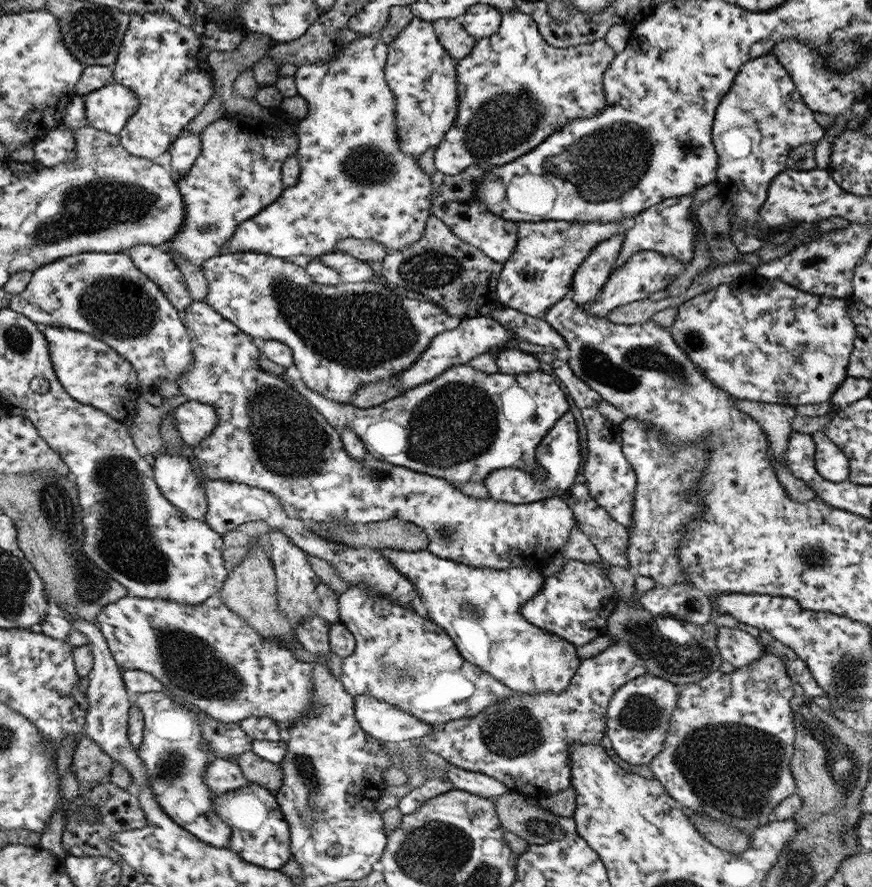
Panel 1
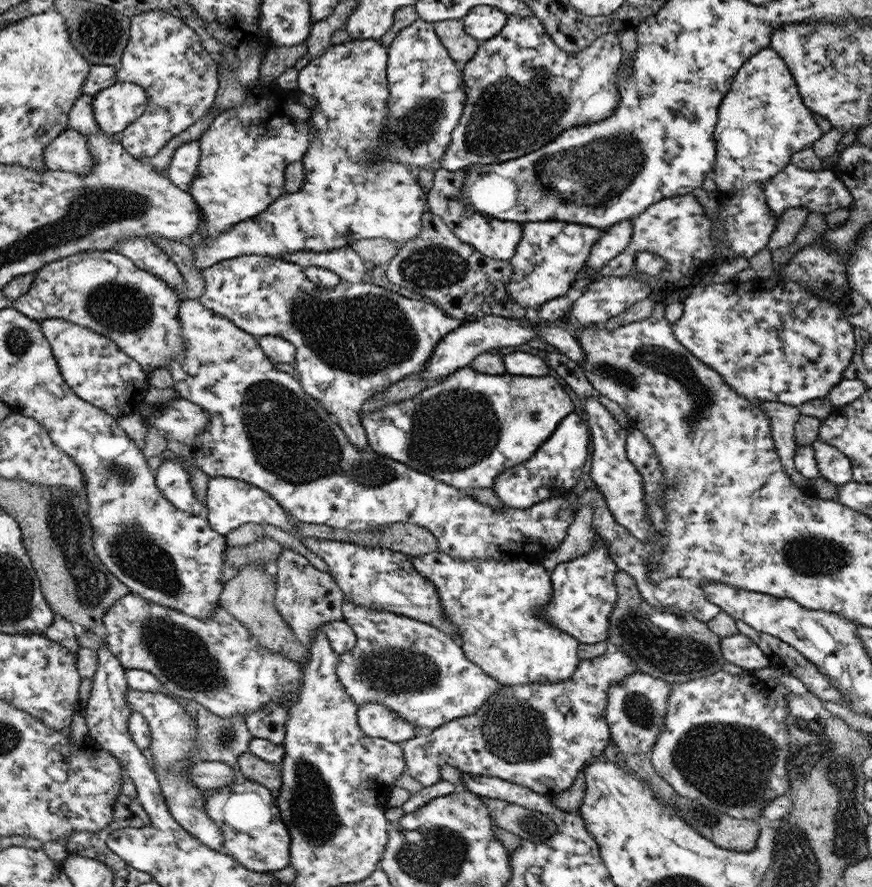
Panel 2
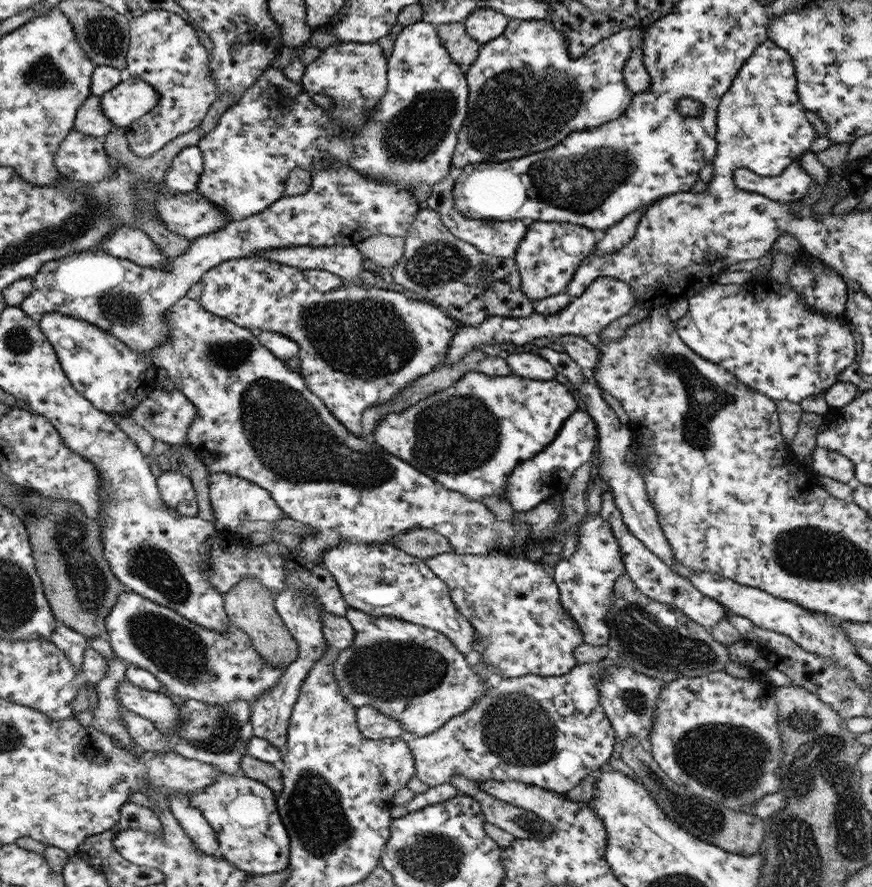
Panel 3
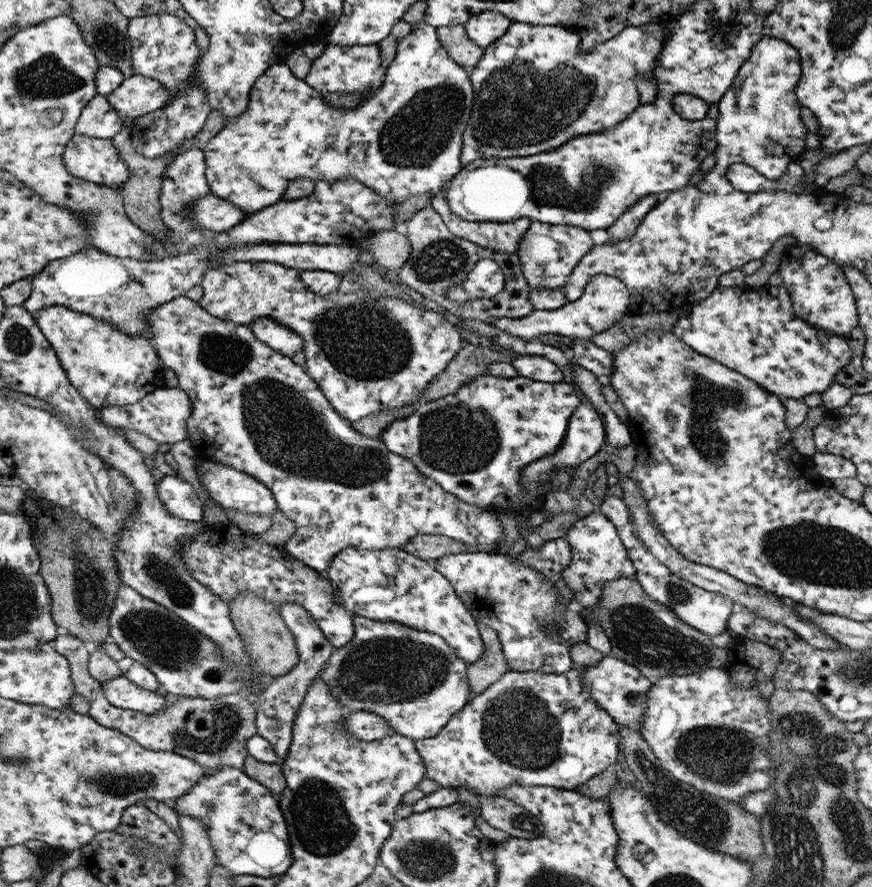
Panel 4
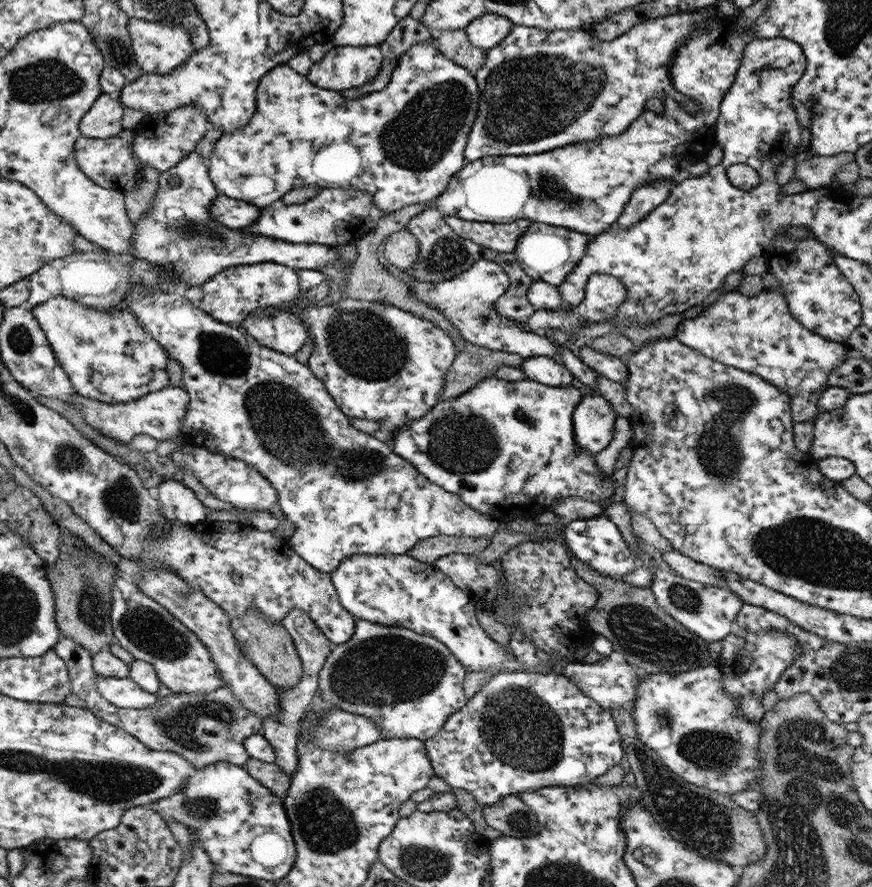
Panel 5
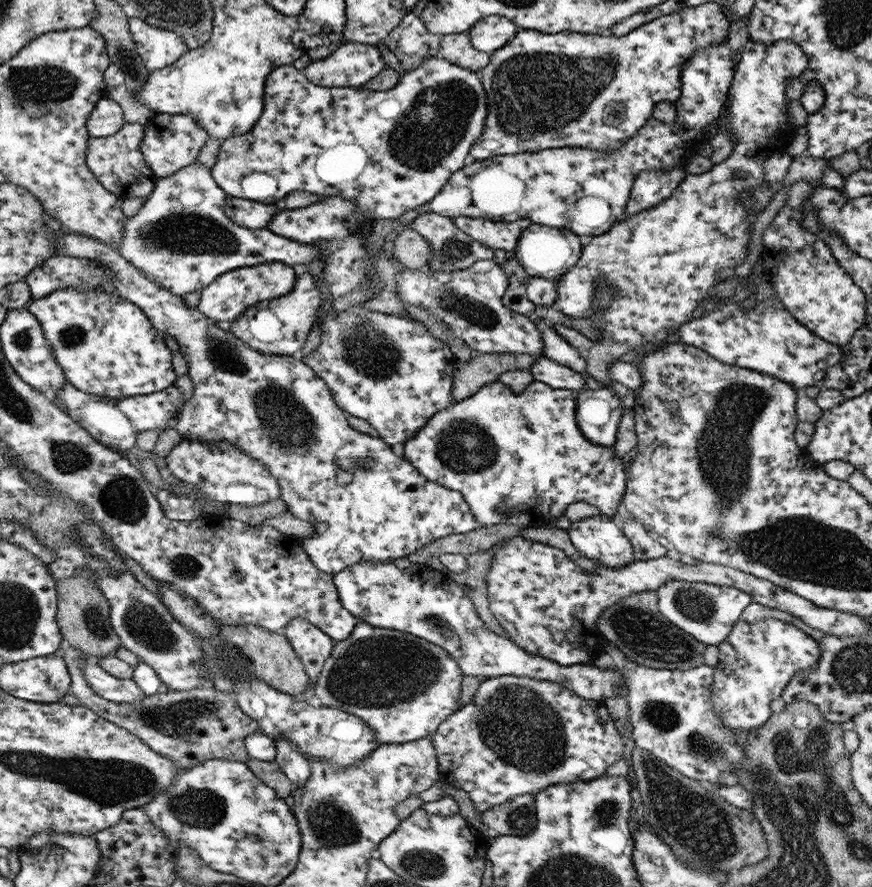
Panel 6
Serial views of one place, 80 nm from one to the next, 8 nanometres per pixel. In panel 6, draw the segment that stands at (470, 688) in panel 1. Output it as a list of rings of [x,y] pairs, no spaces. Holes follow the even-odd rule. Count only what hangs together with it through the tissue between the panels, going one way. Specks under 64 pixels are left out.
[[[364,621],[352,635],[335,643],[332,656],[324,664],[319,679],[316,680],[314,697],[320,699],[324,706],[343,709],[371,726],[380,744],[402,744],[418,739],[431,738],[439,728],[462,707],[460,692],[464,674],[460,665],[448,656],[446,649],[409,632],[378,628]]]

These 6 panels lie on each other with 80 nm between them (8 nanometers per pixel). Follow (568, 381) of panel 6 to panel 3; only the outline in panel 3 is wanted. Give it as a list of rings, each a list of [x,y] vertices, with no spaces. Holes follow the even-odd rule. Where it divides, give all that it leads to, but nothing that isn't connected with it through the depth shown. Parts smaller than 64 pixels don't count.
[[[514,353],[509,355],[505,361],[510,367],[511,374],[530,380],[550,380],[554,379],[556,368],[544,357],[529,353]]]

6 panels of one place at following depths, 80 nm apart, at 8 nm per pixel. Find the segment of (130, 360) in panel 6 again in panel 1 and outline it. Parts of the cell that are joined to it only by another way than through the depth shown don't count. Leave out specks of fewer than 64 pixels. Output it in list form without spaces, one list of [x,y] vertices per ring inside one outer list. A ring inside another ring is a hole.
[[[44,326],[42,333],[48,341],[49,355],[64,390],[84,404],[108,413],[118,421],[126,422],[137,413],[136,402],[143,396],[138,383],[138,371],[122,354],[92,333],[63,326]]]

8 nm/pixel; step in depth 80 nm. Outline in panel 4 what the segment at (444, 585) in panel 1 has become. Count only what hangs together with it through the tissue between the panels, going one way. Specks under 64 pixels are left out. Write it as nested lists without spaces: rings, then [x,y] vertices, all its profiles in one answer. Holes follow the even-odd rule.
[[[476,550],[452,554],[436,559],[433,565],[455,587],[460,600],[479,624],[491,626],[499,636],[508,670],[515,672],[538,671],[545,674],[562,674],[576,667],[571,660],[571,647],[588,639],[588,625],[575,606],[565,605],[554,581],[544,573],[513,559],[508,554],[485,553]],[[547,622],[557,622],[561,631],[549,631]]]

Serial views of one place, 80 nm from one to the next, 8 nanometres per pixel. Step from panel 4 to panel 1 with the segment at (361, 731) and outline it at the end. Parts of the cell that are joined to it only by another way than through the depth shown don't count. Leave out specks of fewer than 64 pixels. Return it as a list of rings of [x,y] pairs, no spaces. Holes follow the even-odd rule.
[[[372,696],[355,697],[355,718],[364,732],[384,743],[419,739],[435,730],[404,709]]]

